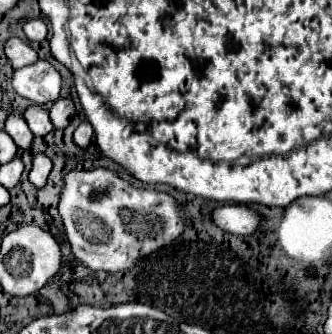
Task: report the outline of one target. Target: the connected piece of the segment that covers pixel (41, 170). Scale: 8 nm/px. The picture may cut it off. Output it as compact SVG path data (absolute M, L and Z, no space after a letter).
M36 155L34 157L34 167L30 171L30 181L42 189L48 183L48 175L52 171L52 161L46 155Z

